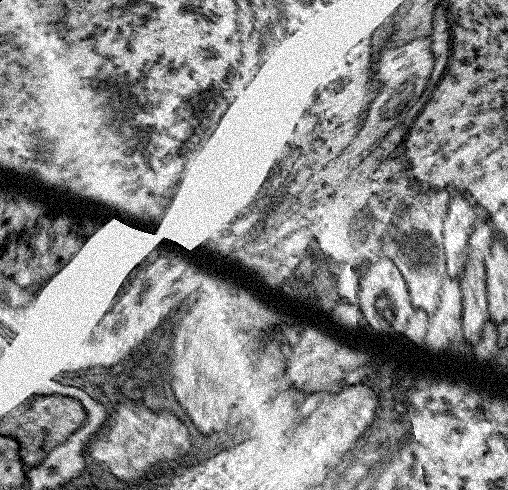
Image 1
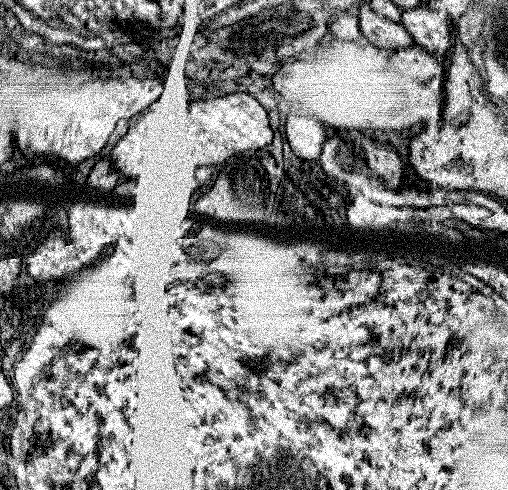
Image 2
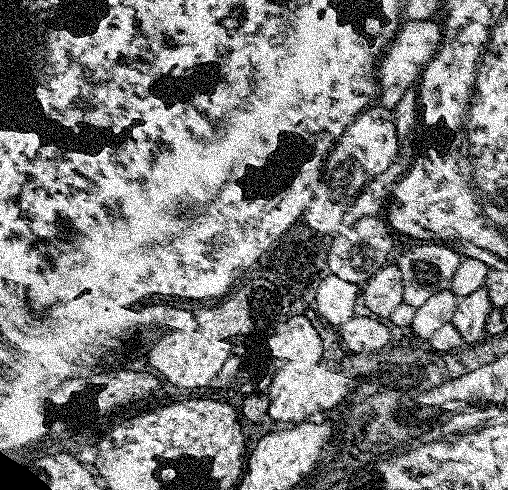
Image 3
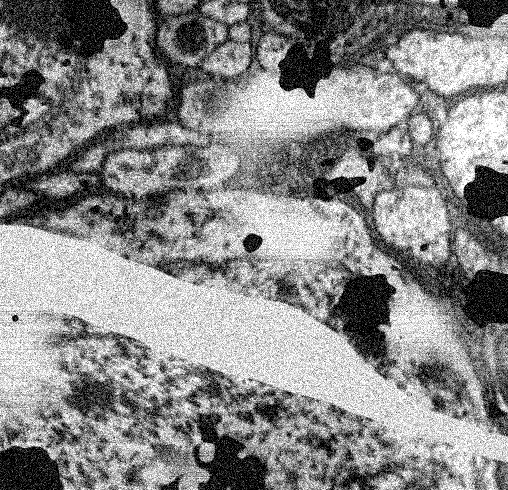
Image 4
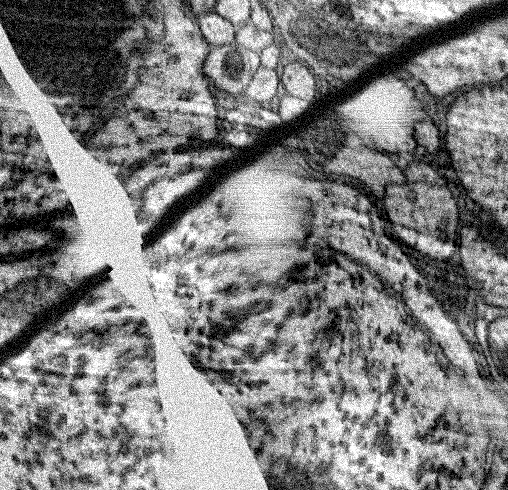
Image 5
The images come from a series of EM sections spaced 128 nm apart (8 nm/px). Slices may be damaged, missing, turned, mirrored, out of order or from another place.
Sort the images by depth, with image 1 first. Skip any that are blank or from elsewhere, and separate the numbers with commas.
1, 2, 3, 4, 5

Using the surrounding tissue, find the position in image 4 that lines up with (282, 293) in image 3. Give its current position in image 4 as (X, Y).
(297, 150)

